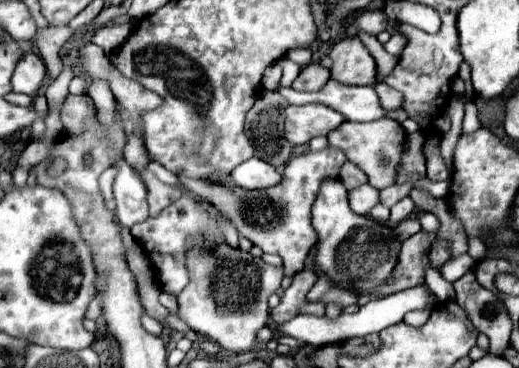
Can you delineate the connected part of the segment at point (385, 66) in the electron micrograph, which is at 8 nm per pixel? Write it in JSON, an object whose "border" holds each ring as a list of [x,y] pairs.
{"border":[[[358,30],[358,34],[356,34],[362,42],[366,42],[366,48],[370,50],[370,54],[374,56],[374,60],[376,60],[377,65],[377,82],[382,82],[384,76],[390,74],[390,72],[394,69],[396,64],[398,63],[398,58],[394,58],[394,56],[390,56],[384,48],[382,48],[382,44],[378,42],[378,38],[376,36],[372,36],[372,34],[368,34],[368,32],[364,32],[364,30]]]}

